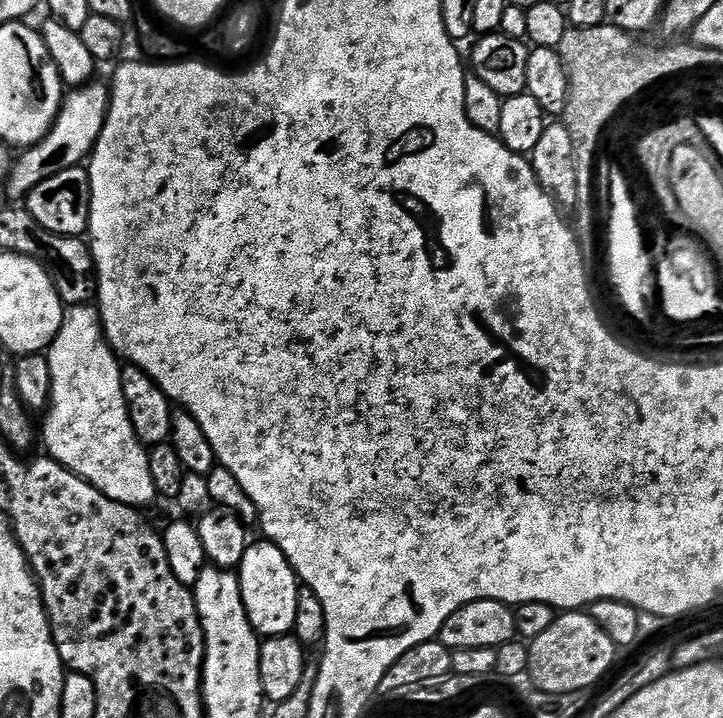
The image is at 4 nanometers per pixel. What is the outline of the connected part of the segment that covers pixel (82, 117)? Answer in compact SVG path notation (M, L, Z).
M89 82L82 88L71 89L63 97L60 110L56 113L56 120L49 132L31 148L23 149L11 161L6 181L8 196L12 199L9 201L23 201L30 194L30 190L38 186L38 182L46 182L46 178L54 178L54 174L62 174L62 170L83 165L91 157L92 149L96 147L108 117L109 99L109 85L95 82Z

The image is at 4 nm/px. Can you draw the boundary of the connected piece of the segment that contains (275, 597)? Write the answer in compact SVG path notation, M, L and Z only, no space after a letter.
M271 542L263 543L249 543L240 563L238 575L242 602L257 636L287 636L294 629L294 614L298 614L298 594L302 585L282 550L278 550L278 546Z

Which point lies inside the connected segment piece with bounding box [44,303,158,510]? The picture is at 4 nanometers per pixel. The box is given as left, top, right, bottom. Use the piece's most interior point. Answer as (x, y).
(88, 430)

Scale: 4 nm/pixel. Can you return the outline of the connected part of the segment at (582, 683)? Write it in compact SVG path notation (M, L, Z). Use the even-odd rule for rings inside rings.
M568 610L557 615L556 620L550 626L550 630L545 630L543 634L538 634L528 644L528 670L527 675L532 676L532 680L537 689L550 694L570 694L583 688L595 689L595 684L607 674L612 668L612 663L616 660L618 649L614 641L594 622L591 615L584 610Z

